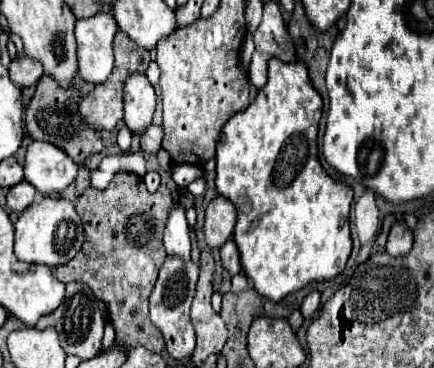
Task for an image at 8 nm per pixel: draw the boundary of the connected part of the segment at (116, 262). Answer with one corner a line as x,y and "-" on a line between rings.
117,172
105,190
87,188
75,202
85,226
85,244
75,260
55,268
55,276
65,284
71,280
87,284
97,300
107,306
117,332
115,342
123,342
127,348
143,346
161,352
165,346
163,336
147,316
147,298
167,256
163,250
163,228
171,204
173,196
165,184
151,194
139,176
129,172

